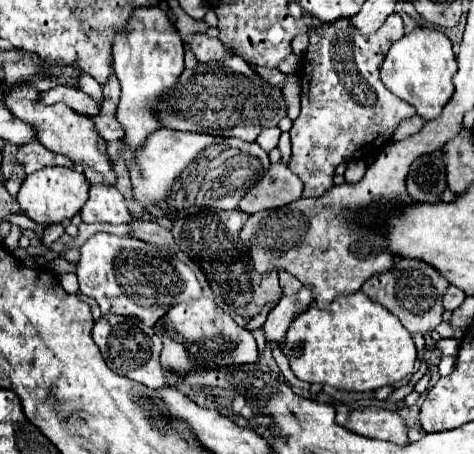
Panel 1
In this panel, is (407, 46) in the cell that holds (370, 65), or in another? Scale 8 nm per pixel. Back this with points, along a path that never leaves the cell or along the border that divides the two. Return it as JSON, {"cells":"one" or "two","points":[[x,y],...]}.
{"cells":"two","points":[[405,34],[388,51],[380,67],[380,79],[394,95],[413,105],[416,114]]}

